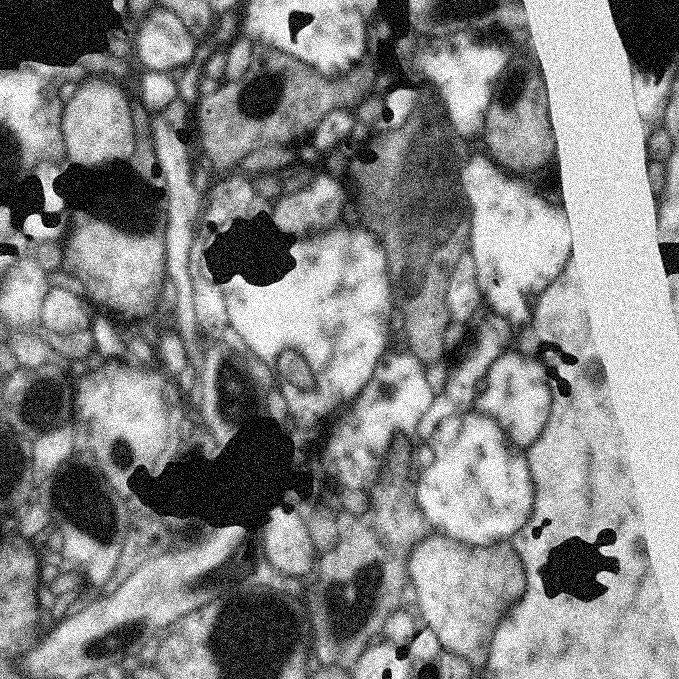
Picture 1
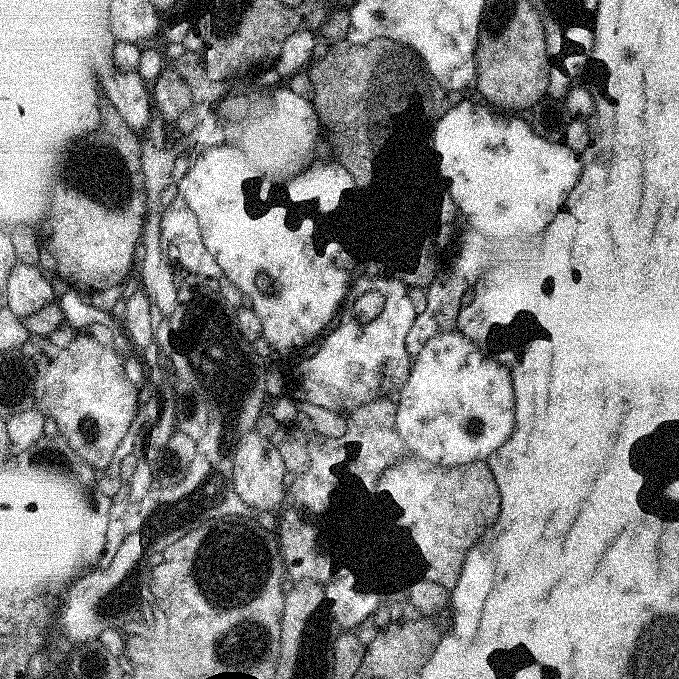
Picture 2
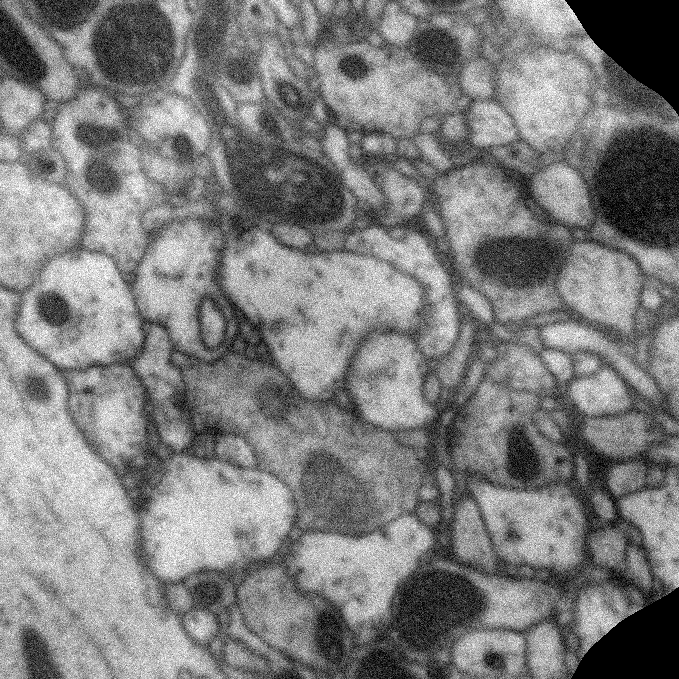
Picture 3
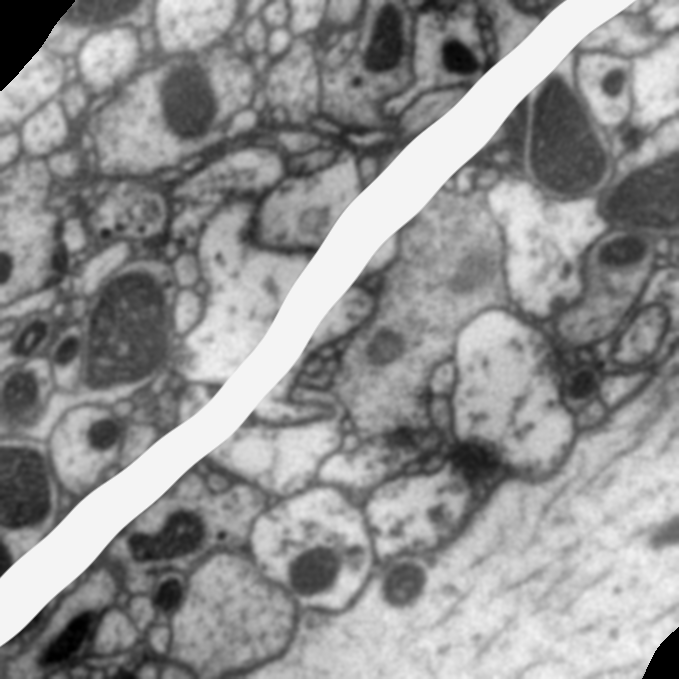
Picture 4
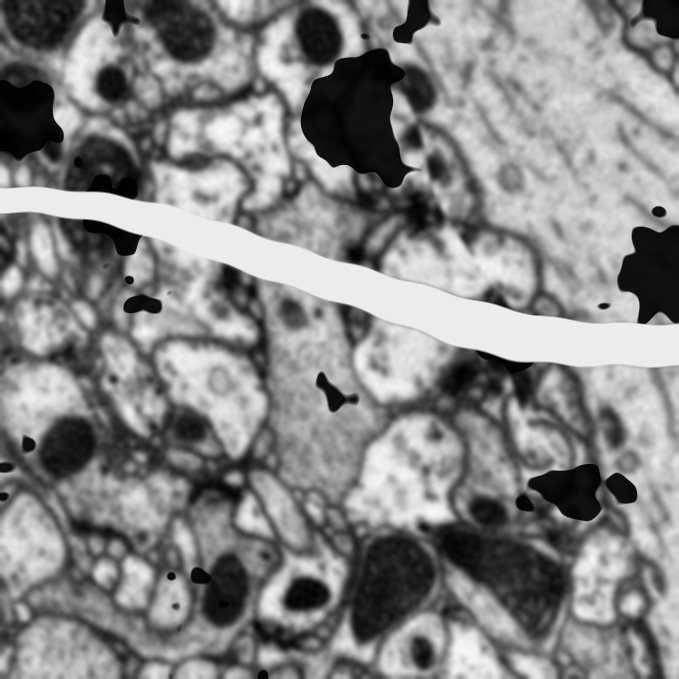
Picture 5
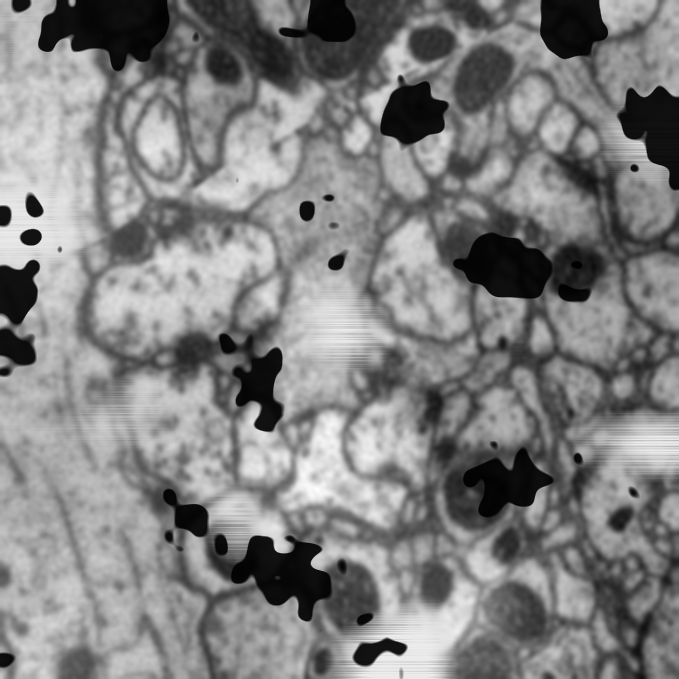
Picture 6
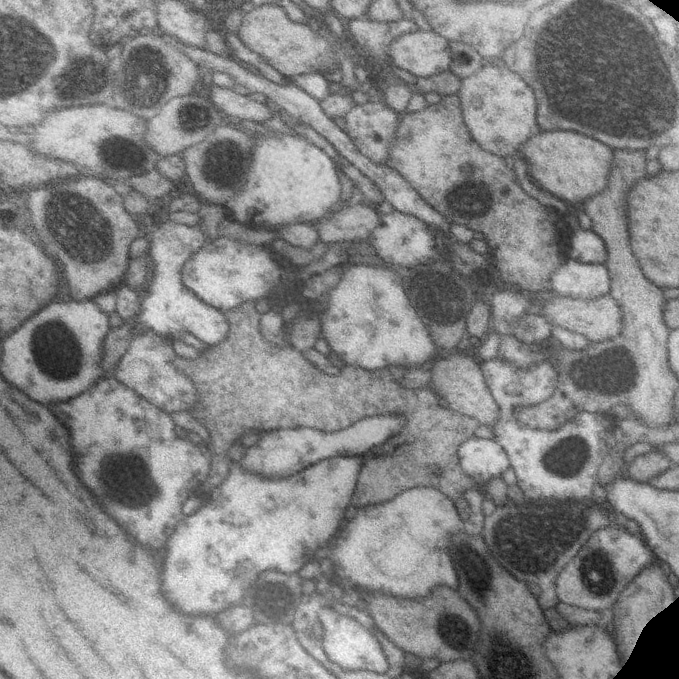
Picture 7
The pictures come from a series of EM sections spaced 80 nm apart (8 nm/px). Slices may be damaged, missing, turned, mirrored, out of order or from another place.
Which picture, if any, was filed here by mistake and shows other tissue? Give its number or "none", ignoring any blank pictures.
none

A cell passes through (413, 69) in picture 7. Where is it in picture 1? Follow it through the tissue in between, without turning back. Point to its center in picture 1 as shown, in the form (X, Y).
(63, 314)

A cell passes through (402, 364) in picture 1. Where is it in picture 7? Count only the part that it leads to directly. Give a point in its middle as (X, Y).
(167, 310)

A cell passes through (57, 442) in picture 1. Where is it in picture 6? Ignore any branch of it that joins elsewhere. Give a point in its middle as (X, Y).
(675, 514)

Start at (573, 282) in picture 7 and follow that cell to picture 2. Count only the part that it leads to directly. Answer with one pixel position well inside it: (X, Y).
(132, 19)

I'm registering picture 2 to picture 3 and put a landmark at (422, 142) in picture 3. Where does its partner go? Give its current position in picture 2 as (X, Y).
(89, 332)

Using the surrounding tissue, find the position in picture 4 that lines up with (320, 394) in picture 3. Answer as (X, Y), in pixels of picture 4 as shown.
(372, 298)

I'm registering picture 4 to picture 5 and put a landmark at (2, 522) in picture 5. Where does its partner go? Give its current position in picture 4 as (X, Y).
(154, 20)

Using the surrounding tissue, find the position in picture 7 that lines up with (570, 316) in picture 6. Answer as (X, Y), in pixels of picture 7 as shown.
(434, 174)

